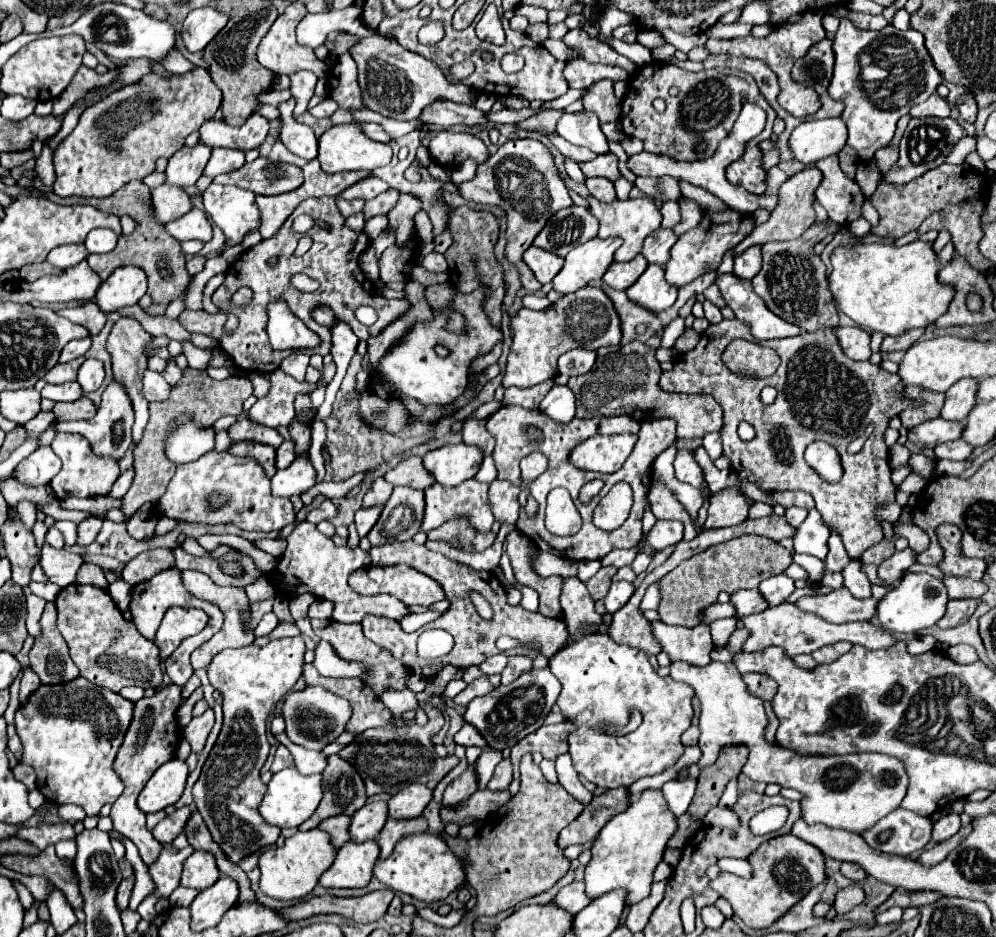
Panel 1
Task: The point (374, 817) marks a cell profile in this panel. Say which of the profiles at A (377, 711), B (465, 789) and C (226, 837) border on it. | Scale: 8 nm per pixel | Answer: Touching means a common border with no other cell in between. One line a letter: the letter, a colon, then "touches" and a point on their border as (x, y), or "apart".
A: apart
B: apart
C: apart

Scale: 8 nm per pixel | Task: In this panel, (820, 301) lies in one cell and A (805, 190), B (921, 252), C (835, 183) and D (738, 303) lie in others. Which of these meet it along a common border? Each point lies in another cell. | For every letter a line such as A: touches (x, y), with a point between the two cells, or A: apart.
A: touches (789, 239)
B: touches (828, 290)
C: touches (833, 221)
D: touches (772, 311)

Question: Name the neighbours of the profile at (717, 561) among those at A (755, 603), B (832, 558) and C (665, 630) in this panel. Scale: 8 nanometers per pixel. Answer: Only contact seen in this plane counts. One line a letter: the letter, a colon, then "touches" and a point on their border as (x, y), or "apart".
A: touches (743, 588)
B: apart
C: touches (678, 624)

